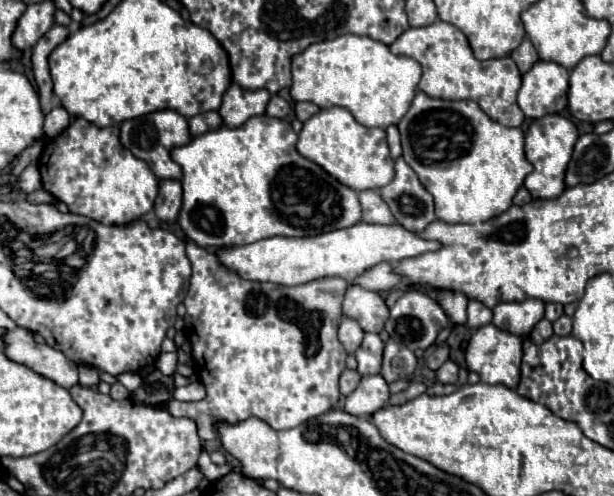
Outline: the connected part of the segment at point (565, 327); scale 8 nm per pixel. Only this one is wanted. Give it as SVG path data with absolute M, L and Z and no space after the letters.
M561 315L561 317L553 323L553 331L555 331L555 335L571 335L571 317Z

